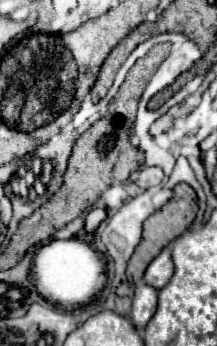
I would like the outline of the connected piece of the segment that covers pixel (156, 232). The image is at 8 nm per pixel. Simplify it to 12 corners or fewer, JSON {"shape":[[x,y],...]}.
{"shape":[[181,183],[143,223],[143,239],[127,267],[133,285],[147,265],[187,231],[197,199]]}

